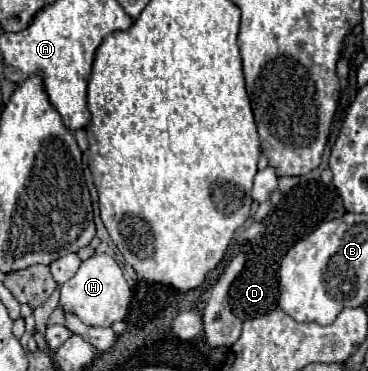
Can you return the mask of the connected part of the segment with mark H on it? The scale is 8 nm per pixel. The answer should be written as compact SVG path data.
M97 253L91 259L85 259L79 271L61 285L61 307L77 315L85 325L93 327L111 327L115 321L125 319L131 301L131 289L125 281L125 275L117 261L111 255Z

